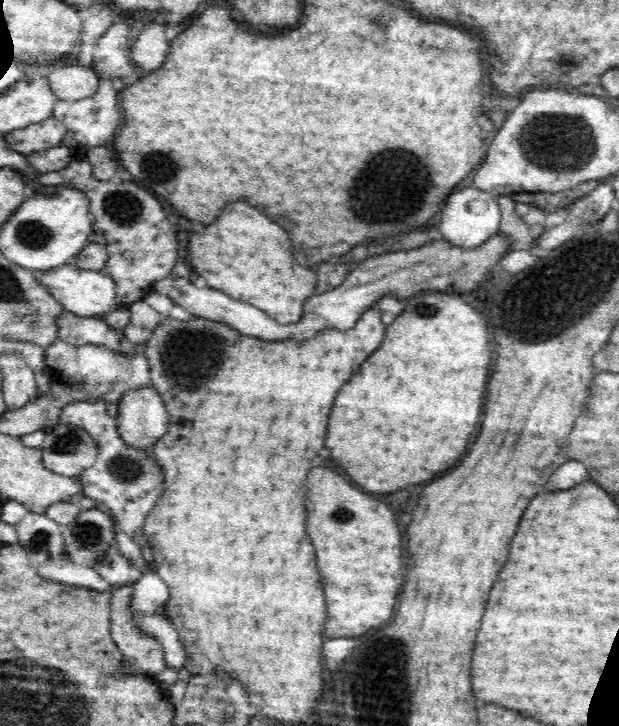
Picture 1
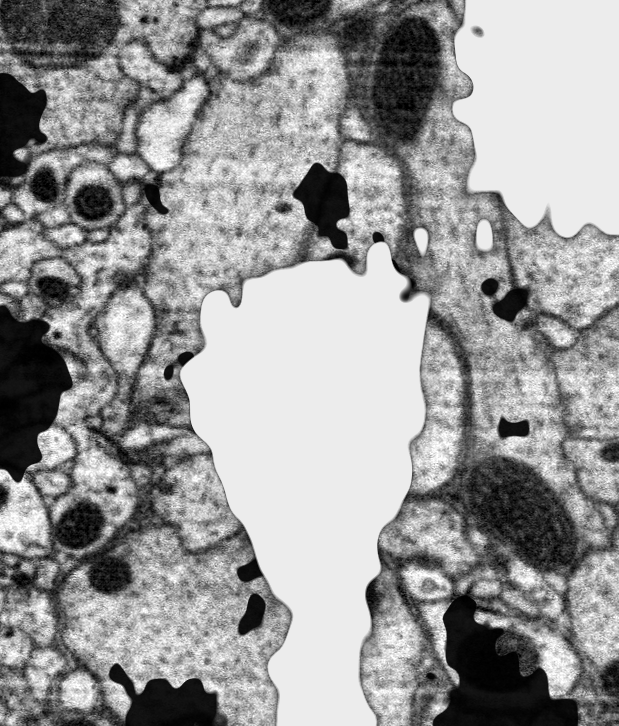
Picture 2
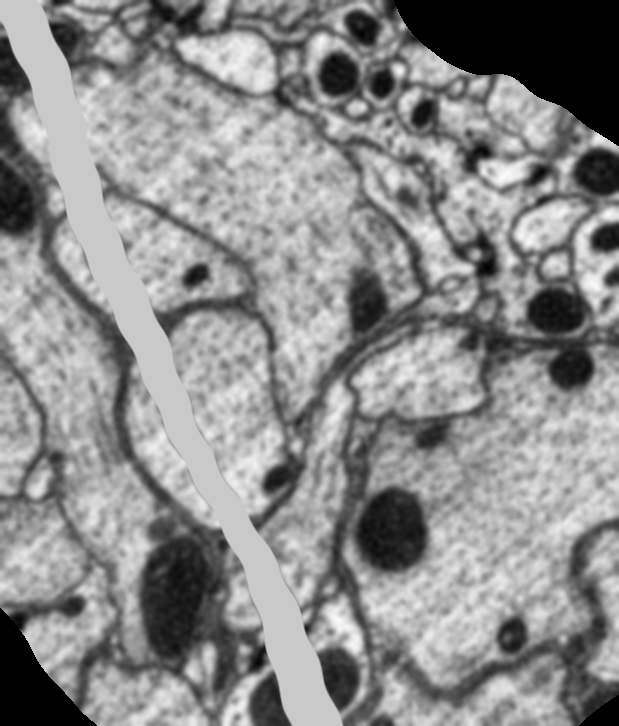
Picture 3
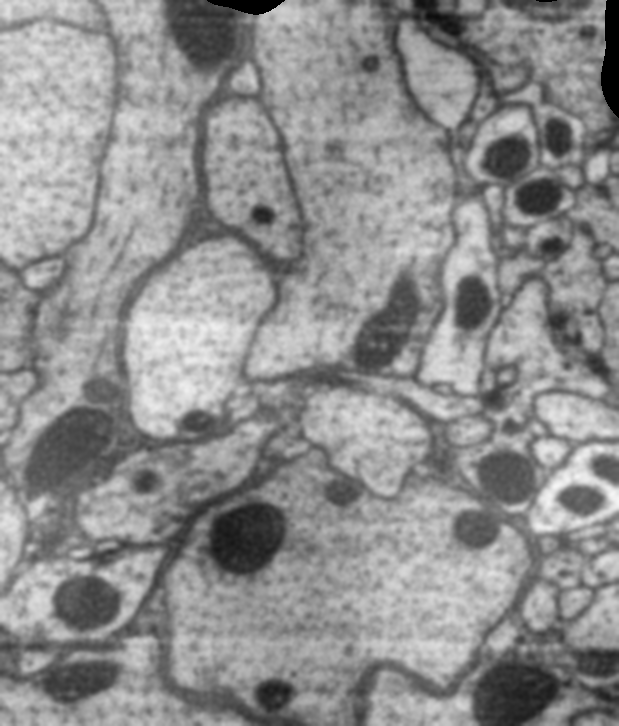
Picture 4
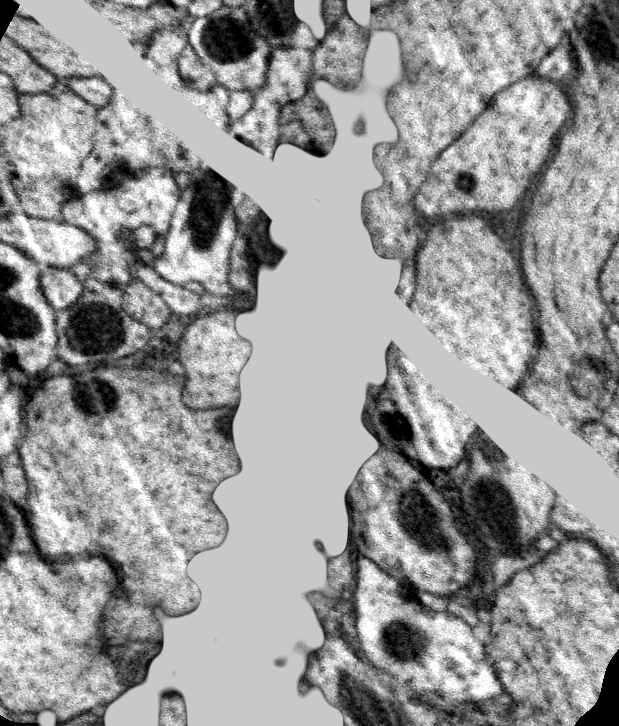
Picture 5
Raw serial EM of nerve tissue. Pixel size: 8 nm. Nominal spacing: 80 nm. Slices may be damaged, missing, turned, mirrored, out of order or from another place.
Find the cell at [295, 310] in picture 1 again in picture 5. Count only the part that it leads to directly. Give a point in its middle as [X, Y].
[234, 360]

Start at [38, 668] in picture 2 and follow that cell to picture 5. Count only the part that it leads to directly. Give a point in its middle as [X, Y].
[0, 431]

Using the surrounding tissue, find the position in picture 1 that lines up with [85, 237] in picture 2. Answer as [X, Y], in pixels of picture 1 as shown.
[86, 502]

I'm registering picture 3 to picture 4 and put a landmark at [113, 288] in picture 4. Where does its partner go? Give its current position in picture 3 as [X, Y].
[101, 442]

